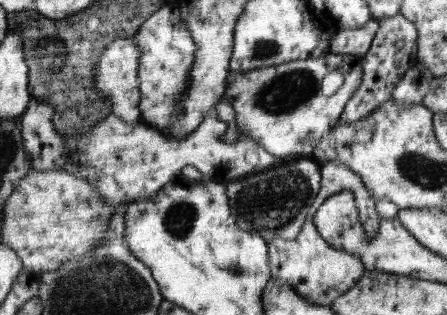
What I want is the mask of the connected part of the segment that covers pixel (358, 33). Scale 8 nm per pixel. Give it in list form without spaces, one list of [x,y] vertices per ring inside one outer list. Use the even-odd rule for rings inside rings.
[[[372,18],[361,29],[338,30],[337,35],[330,43],[329,51],[331,53],[353,54],[353,56],[361,56],[362,59],[373,43],[378,26],[378,20]]]

